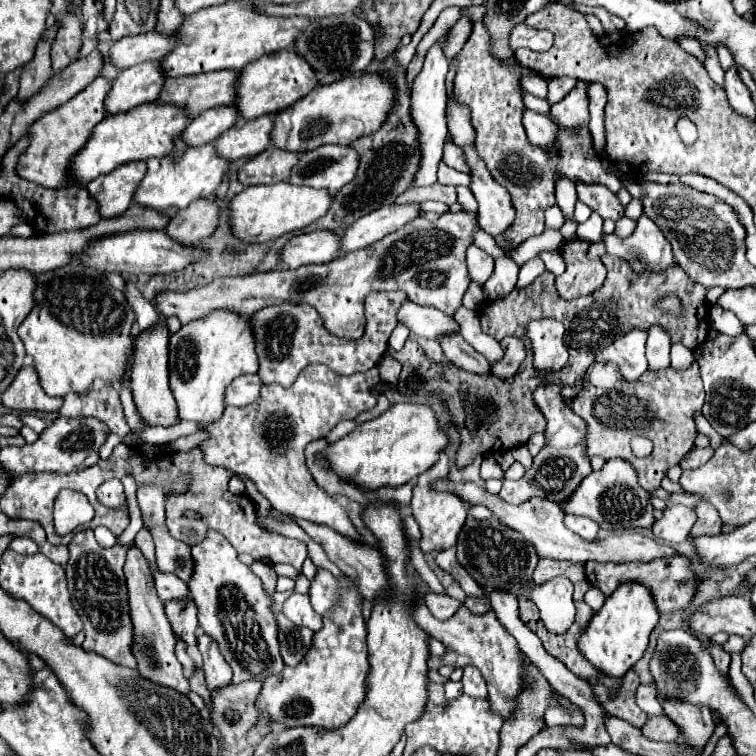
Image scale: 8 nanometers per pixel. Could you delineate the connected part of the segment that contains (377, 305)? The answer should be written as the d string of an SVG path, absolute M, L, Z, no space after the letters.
M388 291L388 293L370 293L366 297L366 331L358 341L338 339L336 335L330 335L316 309L312 309L308 303L280 303L270 305L254 315L250 315L252 333L256 337L256 353L260 361L258 377L262 383L280 383L282 387L290 387L298 373L312 365L322 363L328 369L332 369L338 375L352 375L356 371L368 371L376 367L384 353L388 351L388 337L396 327L396 311L406 299L400 291Z

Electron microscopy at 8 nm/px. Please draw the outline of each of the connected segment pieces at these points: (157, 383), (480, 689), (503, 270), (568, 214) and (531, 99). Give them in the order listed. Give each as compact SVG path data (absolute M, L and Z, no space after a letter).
M158 323L156 329L144 331L136 339L136 355L132 363L132 375L130 375L130 389L132 397L138 409L140 419L154 427L170 427L178 423L178 413L176 413L176 399L172 397L170 385L168 385L168 327L164 323Z
M464 667L464 693L476 699L486 699L488 697L488 689L486 689L486 681L482 679L480 671L476 667Z
M498 257L494 259L494 273L484 285L484 295L488 301L494 301L496 297L508 295L518 281L518 271L520 267L512 257Z
M560 179L560 181L556 183L556 201L558 201L558 207L562 209L564 219L574 218L577 199L576 187L572 185L572 181Z
M526 91L522 93L522 97L524 97L524 107L528 107L532 111L540 111L540 113L550 117L550 105L544 99L538 99L538 97L534 97L534 95L526 93Z

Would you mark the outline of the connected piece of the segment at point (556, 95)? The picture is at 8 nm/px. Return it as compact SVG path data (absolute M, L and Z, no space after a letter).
M572 77L550 79L550 81L548 81L548 99L546 99L546 101L548 101L550 105L562 101L574 87L576 87L576 79L572 79Z

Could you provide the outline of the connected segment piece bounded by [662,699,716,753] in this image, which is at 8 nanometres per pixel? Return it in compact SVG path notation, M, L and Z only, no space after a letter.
M678 699L664 701L662 707L664 707L664 715L670 717L670 721L680 729L684 743L688 743L694 751L702 753L716 729L708 707L684 703Z

